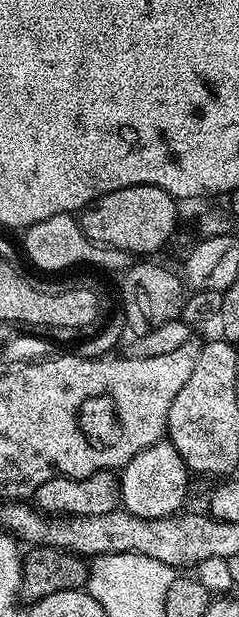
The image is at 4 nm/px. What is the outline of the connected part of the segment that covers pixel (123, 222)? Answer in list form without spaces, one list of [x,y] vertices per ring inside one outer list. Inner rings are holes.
[[[133,185],[105,193],[78,212],[79,228],[103,247],[127,251],[133,257],[151,257],[171,239],[175,231],[176,200],[165,189],[153,185]]]

